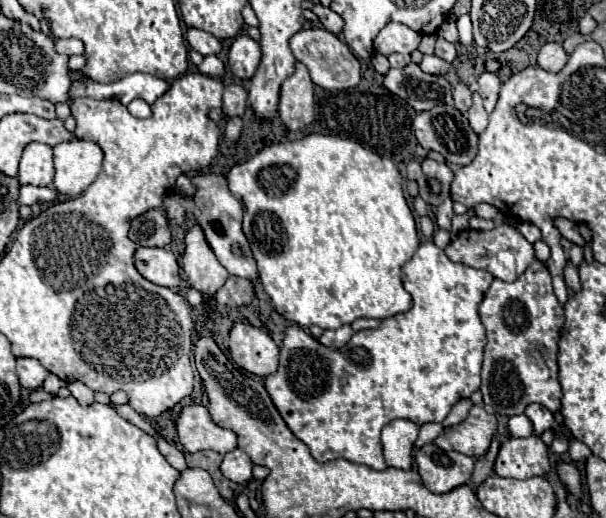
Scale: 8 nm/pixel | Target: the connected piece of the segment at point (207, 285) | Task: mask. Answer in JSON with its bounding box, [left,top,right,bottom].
[184,224,228,304]

